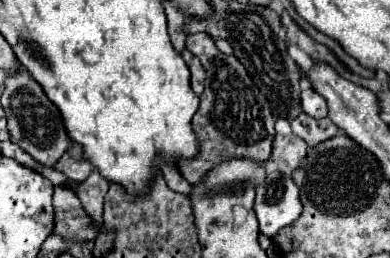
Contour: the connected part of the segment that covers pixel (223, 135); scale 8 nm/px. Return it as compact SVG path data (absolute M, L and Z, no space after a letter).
M208 33L188 35L186 49L200 59L206 71L206 87L192 119L192 131L198 137L198 153L190 159L176 161L180 175L186 177L188 183L198 183L218 161L234 157L248 157L260 163L268 161L274 139L274 115L262 91L252 83L246 67L234 55L222 53Z

